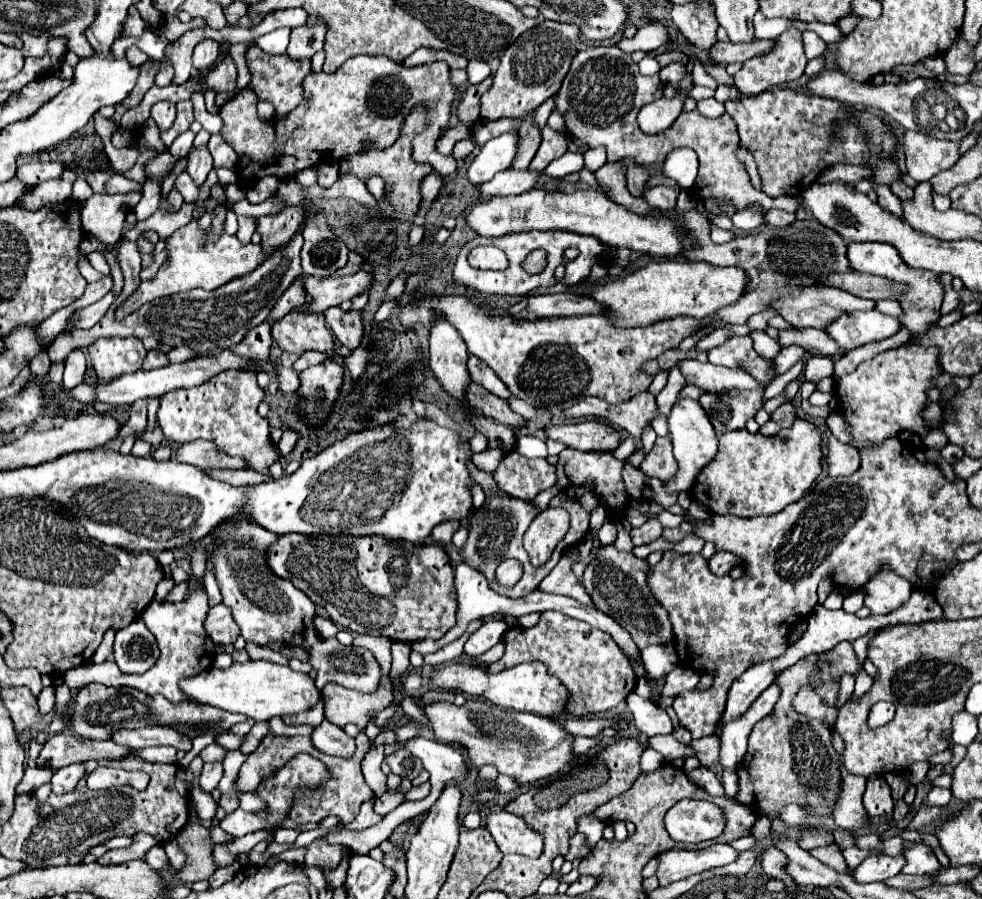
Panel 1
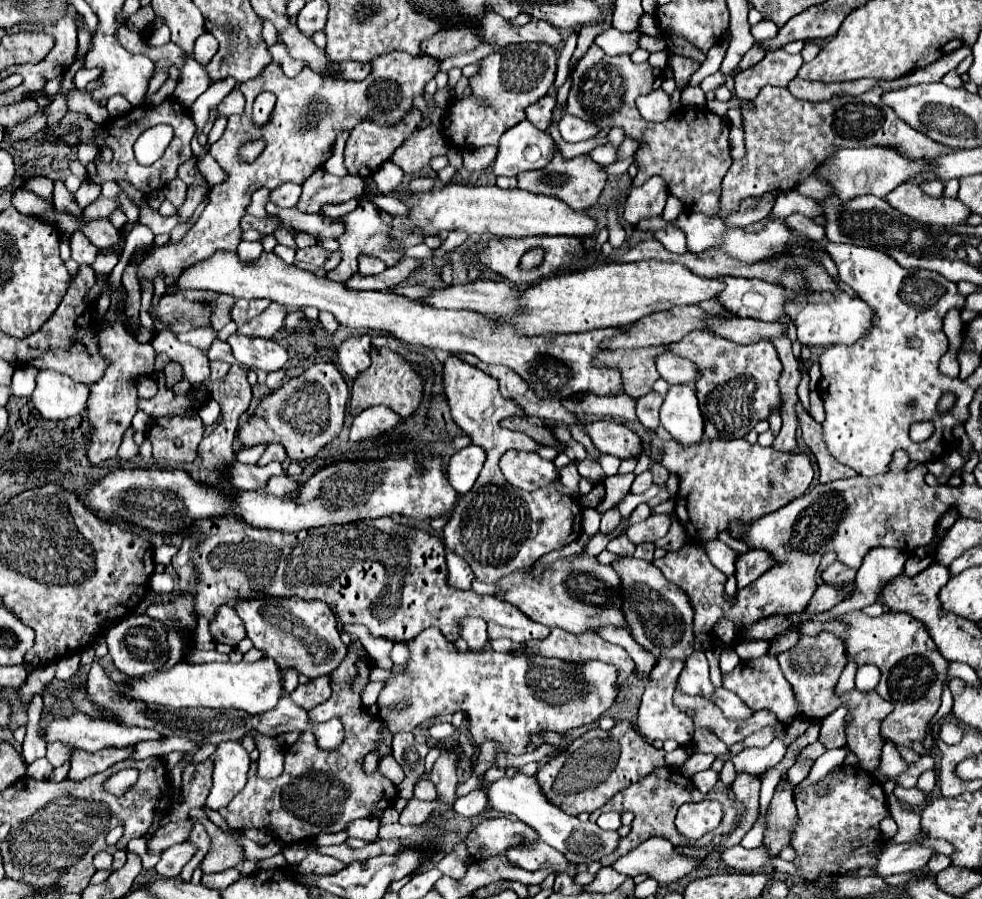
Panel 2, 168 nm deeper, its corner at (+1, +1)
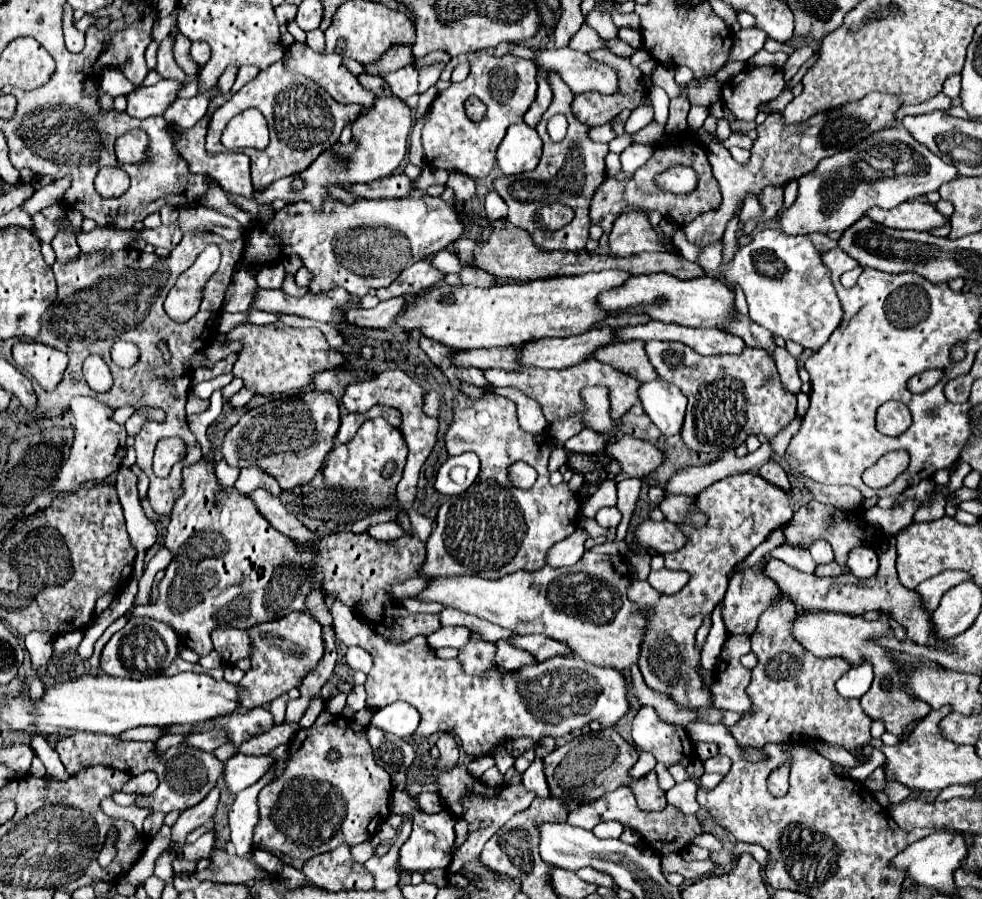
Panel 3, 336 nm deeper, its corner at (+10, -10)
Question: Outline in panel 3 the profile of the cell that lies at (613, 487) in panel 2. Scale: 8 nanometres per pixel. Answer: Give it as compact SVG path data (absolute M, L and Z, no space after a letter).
M575 530L569 538L565 538L563 542L557 542L547 556L547 566L551 568L563 568L563 566L573 566L581 560L585 548L583 542L589 538L589 534L585 530Z

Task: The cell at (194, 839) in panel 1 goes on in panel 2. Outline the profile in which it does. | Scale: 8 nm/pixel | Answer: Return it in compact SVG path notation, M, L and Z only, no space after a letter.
M201 808L191 809L189 818L202 823L210 835L210 851L202 861L202 873L208 875L208 873L226 871L230 867L236 867L244 859L244 853L238 847L238 843L230 835L226 835L220 827L216 827Z

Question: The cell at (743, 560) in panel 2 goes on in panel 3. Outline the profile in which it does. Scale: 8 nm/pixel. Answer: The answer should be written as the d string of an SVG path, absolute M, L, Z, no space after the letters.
M885 536L877 542L875 550L879 556L879 570L877 570L877 576L873 576L869 580L857 580L853 574L843 574L843 576L835 576L835 578L819 578L815 574L799 572L799 570L787 566L785 562L773 560L773 558L769 562L765 562L765 574L777 582L781 592L789 594L793 598L793 602L807 612L817 612L817 610L841 612L841 614L865 614L869 610L881 610L883 614L891 612L891 616L905 628L907 636L911 640L915 640L917 644L927 644L927 646L943 644L943 640L939 640L933 634L929 614L921 608L921 600L919 600L917 592L903 588L897 578L895 540L891 536Z

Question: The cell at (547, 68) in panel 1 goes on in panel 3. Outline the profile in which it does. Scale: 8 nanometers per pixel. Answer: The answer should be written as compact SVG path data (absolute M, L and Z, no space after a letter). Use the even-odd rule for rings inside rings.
M477 50L467 54L467 62L471 64L471 72L463 82L451 84L447 90L439 92L433 100L427 122L423 126L423 150L425 158L433 168L447 170L447 172L461 172L469 178L483 178L487 176L495 164L495 152L505 136L505 130L511 124L523 122L523 114L529 110L531 102L535 100L537 92L537 66L531 60L519 56L491 56L487 50ZM469 96L477 96L485 106L487 112L481 120L473 122L465 114L465 100Z

